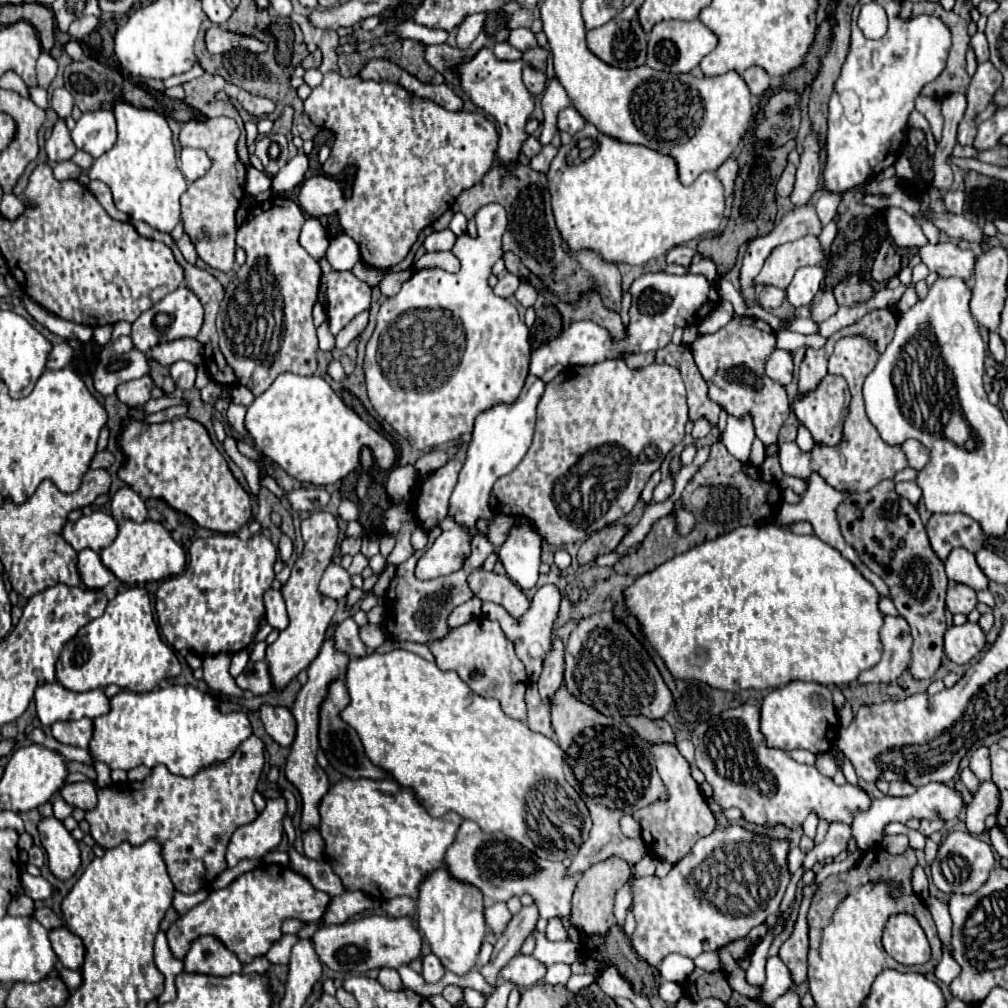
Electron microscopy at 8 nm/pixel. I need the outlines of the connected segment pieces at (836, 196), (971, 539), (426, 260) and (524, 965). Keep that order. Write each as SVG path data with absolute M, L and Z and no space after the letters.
M829 192L829 194L821 194L815 200L815 208L819 214L819 220L823 224L829 224L831 218L837 214L837 206L841 202L841 192Z
M933 514L927 524L927 534L941 560L945 560L953 548L977 552L987 542L983 530L979 530L979 526L975 526L965 514Z
M431 252L431 254L421 256L415 262L415 268L417 270L421 270L421 268L443 268L447 272L455 272L455 270L459 270L459 260L453 256L453 252Z
M517 954L515 958L511 958L507 962L507 966L501 968L499 972L499 980L509 980L517 986L529 988L533 986L537 980L541 980L545 976L547 968L537 962L533 956L525 956L525 954Z

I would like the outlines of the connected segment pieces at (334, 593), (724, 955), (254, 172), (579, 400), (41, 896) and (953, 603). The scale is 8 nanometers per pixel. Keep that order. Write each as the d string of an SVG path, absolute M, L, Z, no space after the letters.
M331 564L325 570L325 574L321 578L321 586L319 586L323 596L335 598L335 600L343 600L347 596L349 588L351 588L351 576L339 564Z
M767 924L757 926L755 930L751 930L751 934L747 938L735 940L735 942L731 942L719 950L729 986L747 998L757 998L757 994L759 994L759 988L749 986L745 980L745 970L749 968L749 962L751 962L751 950L749 950L747 942L763 936L765 932L767 932Z
M247 168L247 182L245 182L245 190L251 194L251 196L257 196L259 192L267 190L271 186L271 178L263 172L259 172L257 168Z
M605 360L599 362L595 366L569 366L565 368L561 374L557 374L545 388L539 406L537 406L537 426L535 426L535 436L533 436L533 444L529 448L529 452L525 454L525 458L521 460L521 464L507 476L501 476L489 496L489 506L493 512L497 514L509 514L509 516L527 516L535 522L535 528L541 532L541 536L553 544L553 546L565 546L569 542L587 538L591 532L597 532L601 528L605 528L607 524L619 520L621 516L629 514L635 506L635 502L641 496L643 486L647 484L649 476L659 470L663 458L669 454L669 450L679 444L685 436L685 424L687 424L687 392L685 392L685 384L681 380L681 374L677 368L669 366L669 364L651 364L639 370L629 368L623 360Z
M23 872L21 886L23 886L23 894L33 898L35 902L43 902L43 900L47 900L53 894L53 886L43 876L35 878L35 876Z
M953 584L947 590L947 608L951 614L969 614L977 604L977 594L971 586Z

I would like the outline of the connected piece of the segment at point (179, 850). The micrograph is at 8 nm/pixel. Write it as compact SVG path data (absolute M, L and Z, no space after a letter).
M257 736L247 738L239 750L235 750L235 758L227 762L227 766L211 766L211 770L201 770L195 778L183 778L171 774L165 766L155 766L149 776L139 782L121 782L111 784L99 790L99 802L93 810L85 814L85 820L91 826L93 840L103 848L113 848L119 842L143 844L149 838L157 838L163 846L163 858L167 864L169 878L177 892L195 894L201 888L211 886L211 882L227 868L225 850L231 834L257 818L257 810L253 806L253 792L257 790L257 782L265 764L263 742Z

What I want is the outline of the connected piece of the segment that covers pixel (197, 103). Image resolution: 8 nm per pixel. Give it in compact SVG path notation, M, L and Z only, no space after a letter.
M203 74L201 78L195 78L187 84L183 84L185 92L187 92L187 98L185 102L199 110L201 114L205 114L207 118L215 118L215 116L229 116L233 120L237 120L239 126L243 126L243 120L239 116L239 112L235 110L235 106L231 102L219 102L215 100L215 94L219 90L225 88L225 82L223 78L215 76L215 74Z

